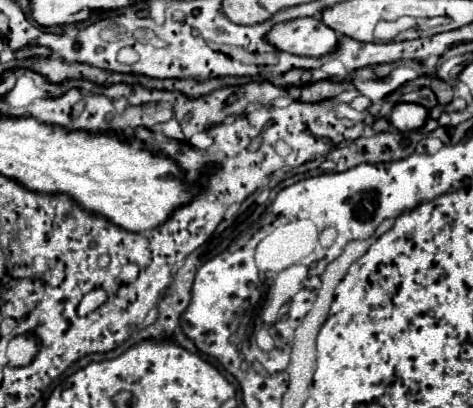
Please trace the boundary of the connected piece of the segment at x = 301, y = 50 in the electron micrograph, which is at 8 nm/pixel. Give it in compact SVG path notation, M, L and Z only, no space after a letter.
M304 17L276 25L268 33L268 41L280 51L304 57L322 57L336 49L338 35L322 23L320 17Z

